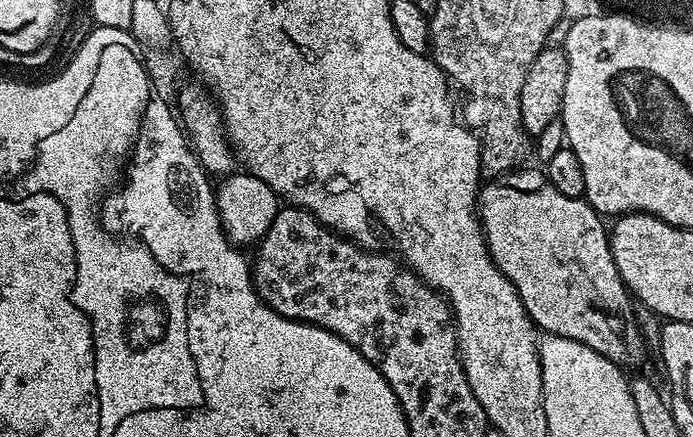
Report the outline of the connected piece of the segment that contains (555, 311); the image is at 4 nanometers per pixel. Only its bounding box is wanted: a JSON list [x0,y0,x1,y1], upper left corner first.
[478,168,646,366]

